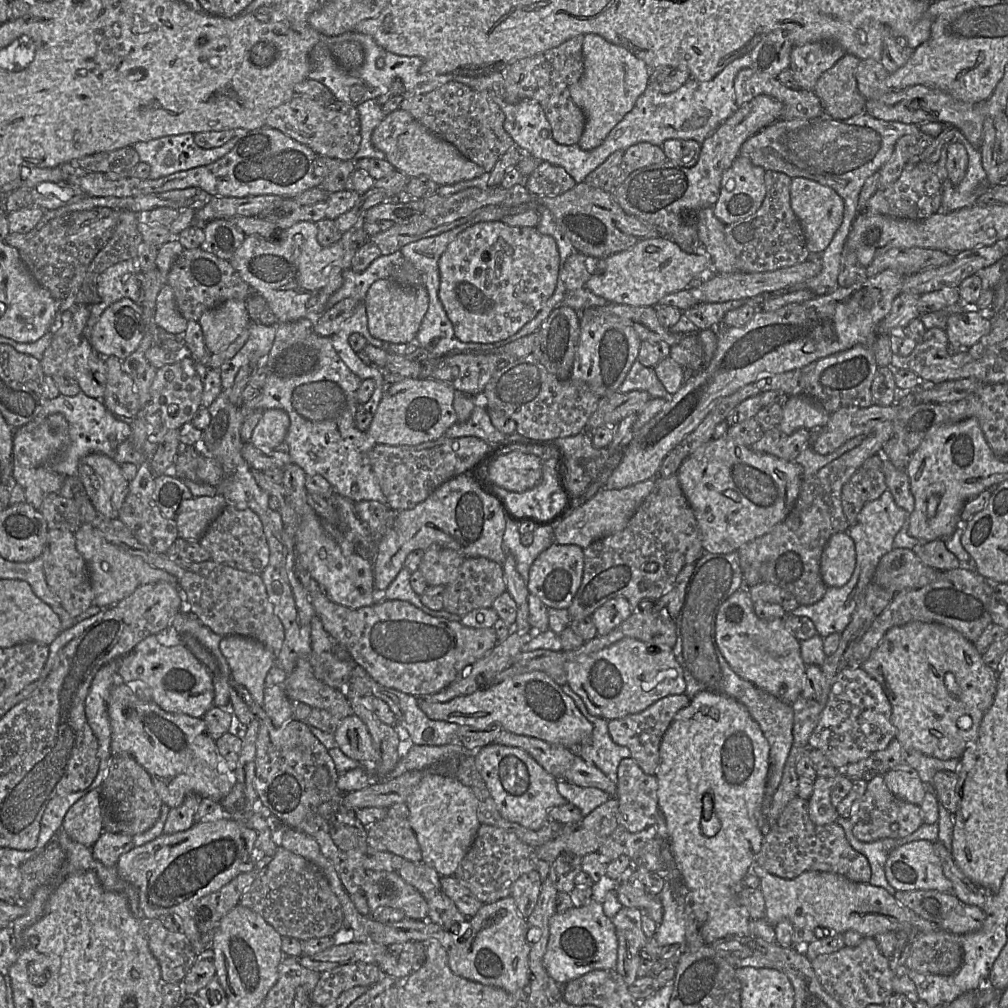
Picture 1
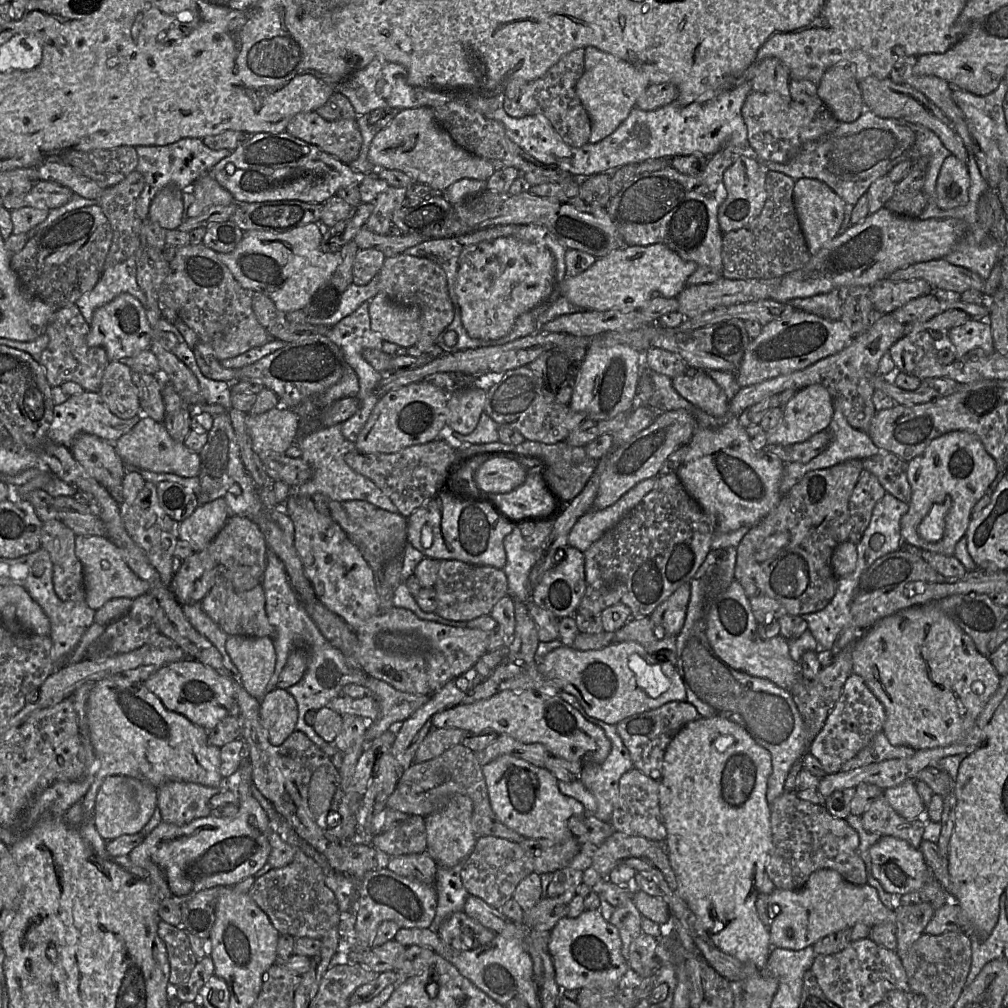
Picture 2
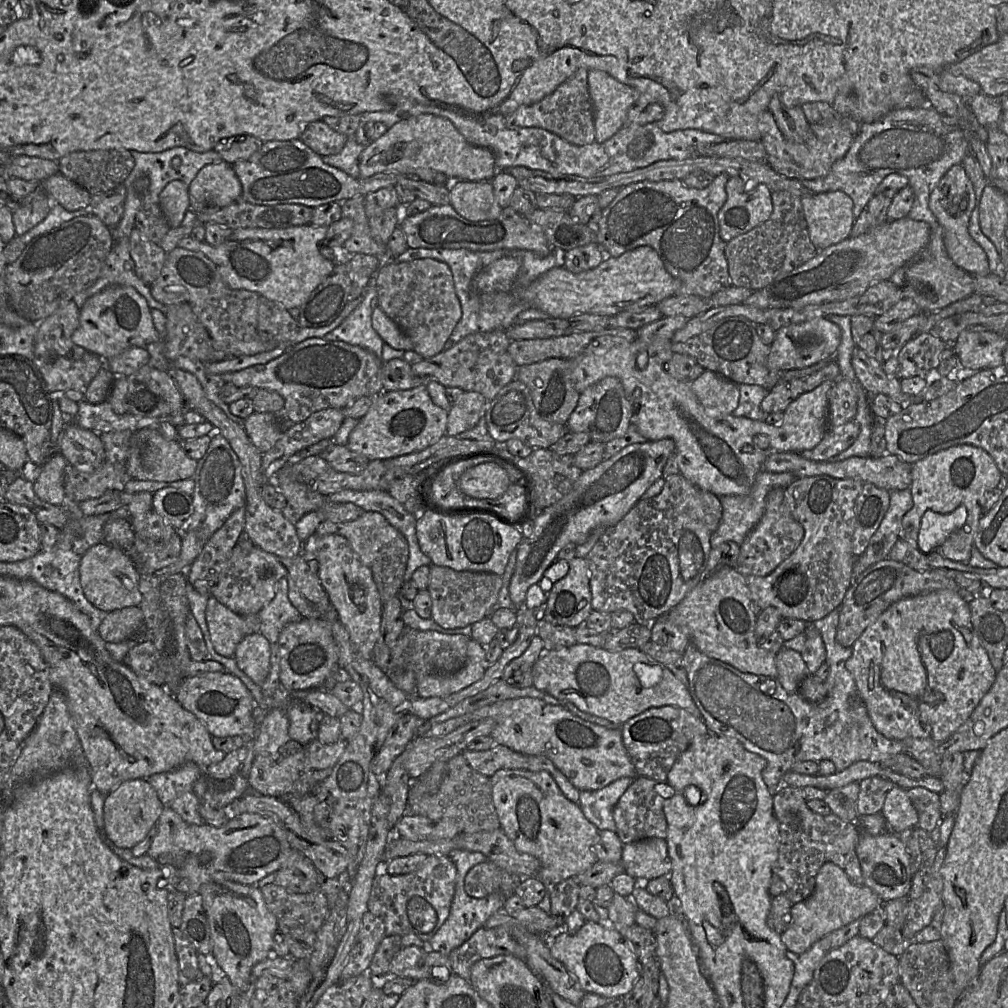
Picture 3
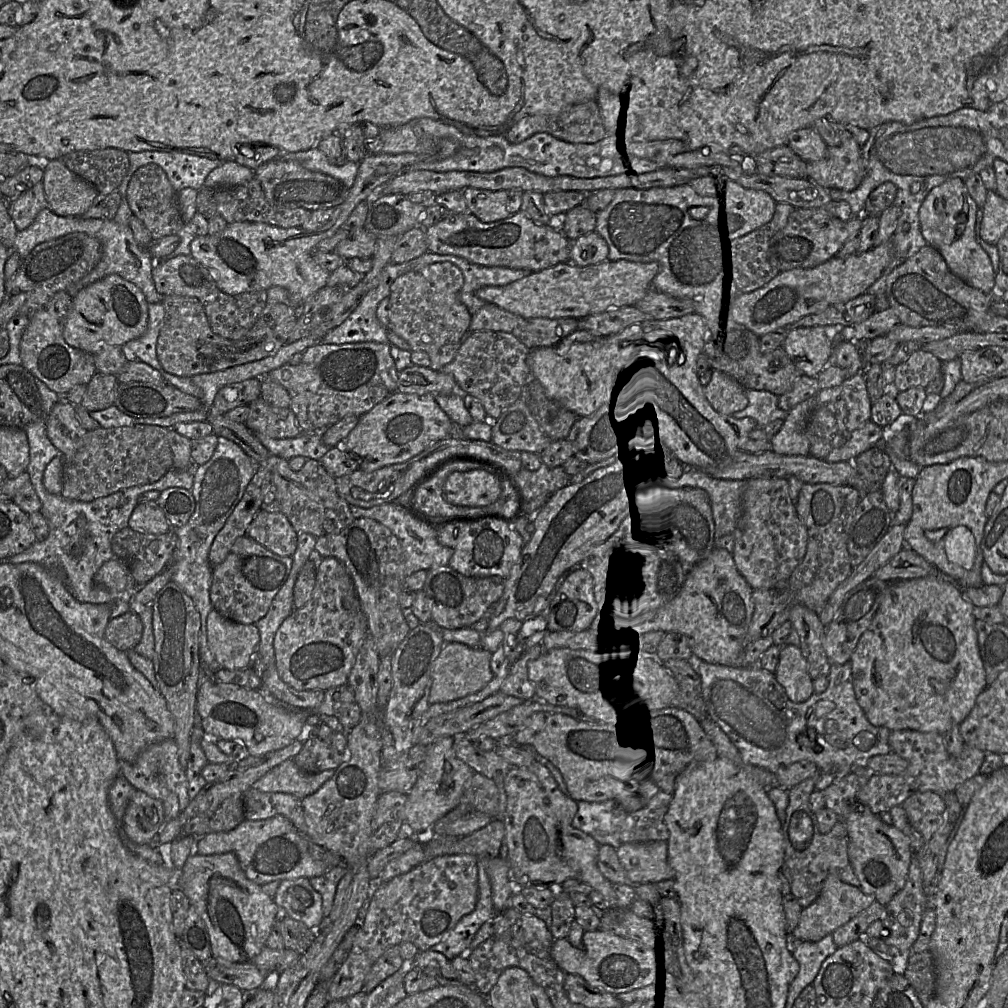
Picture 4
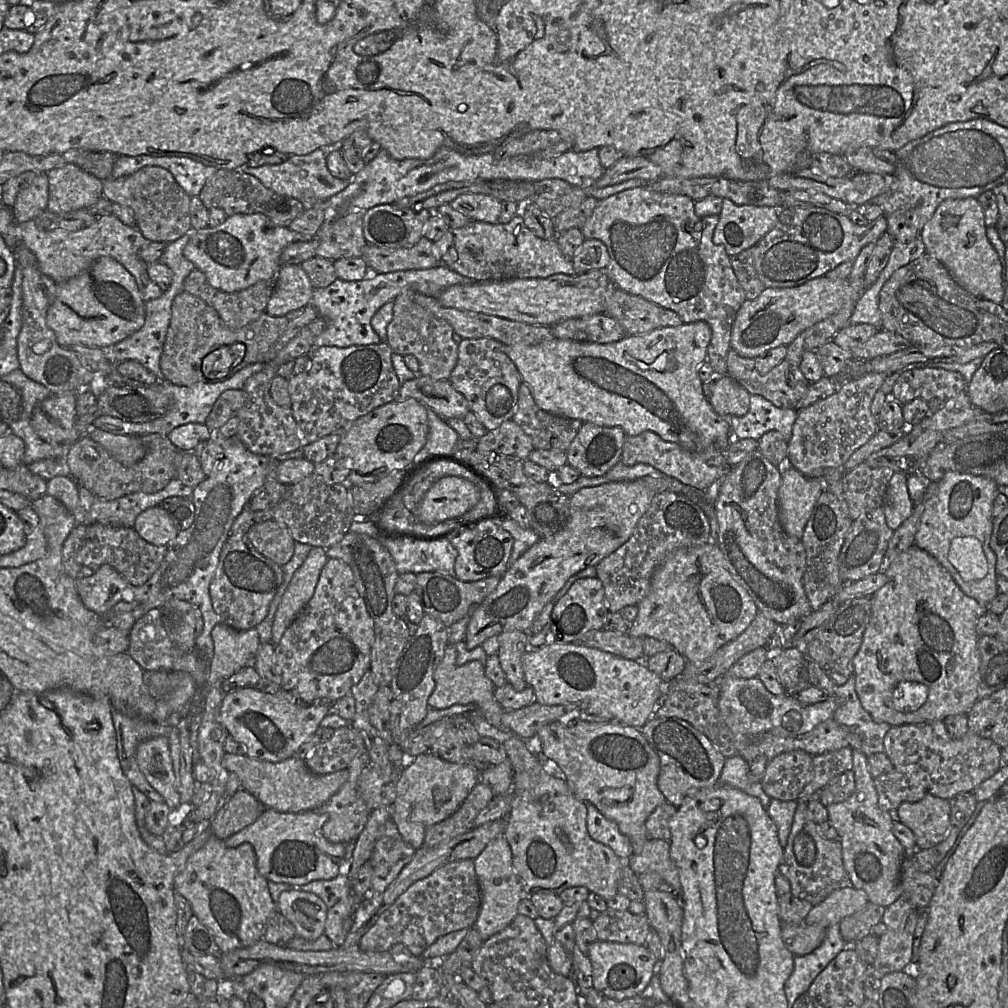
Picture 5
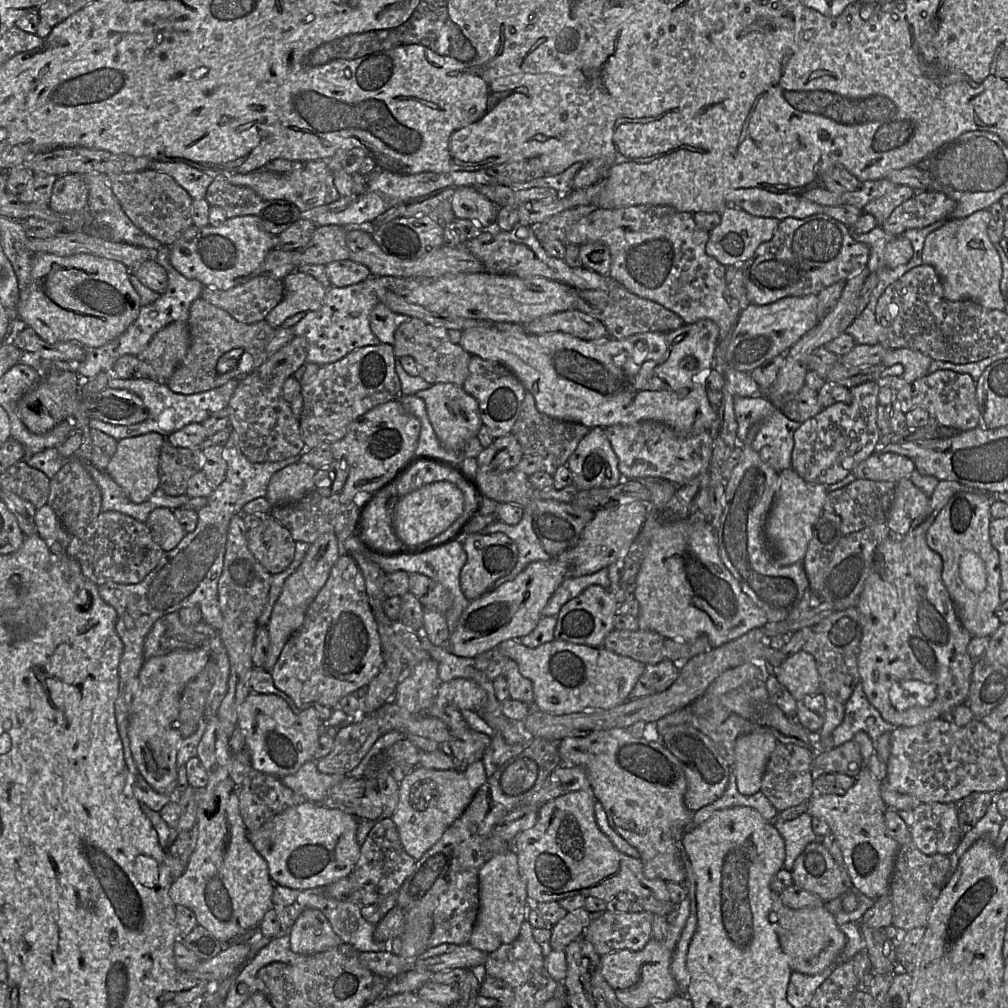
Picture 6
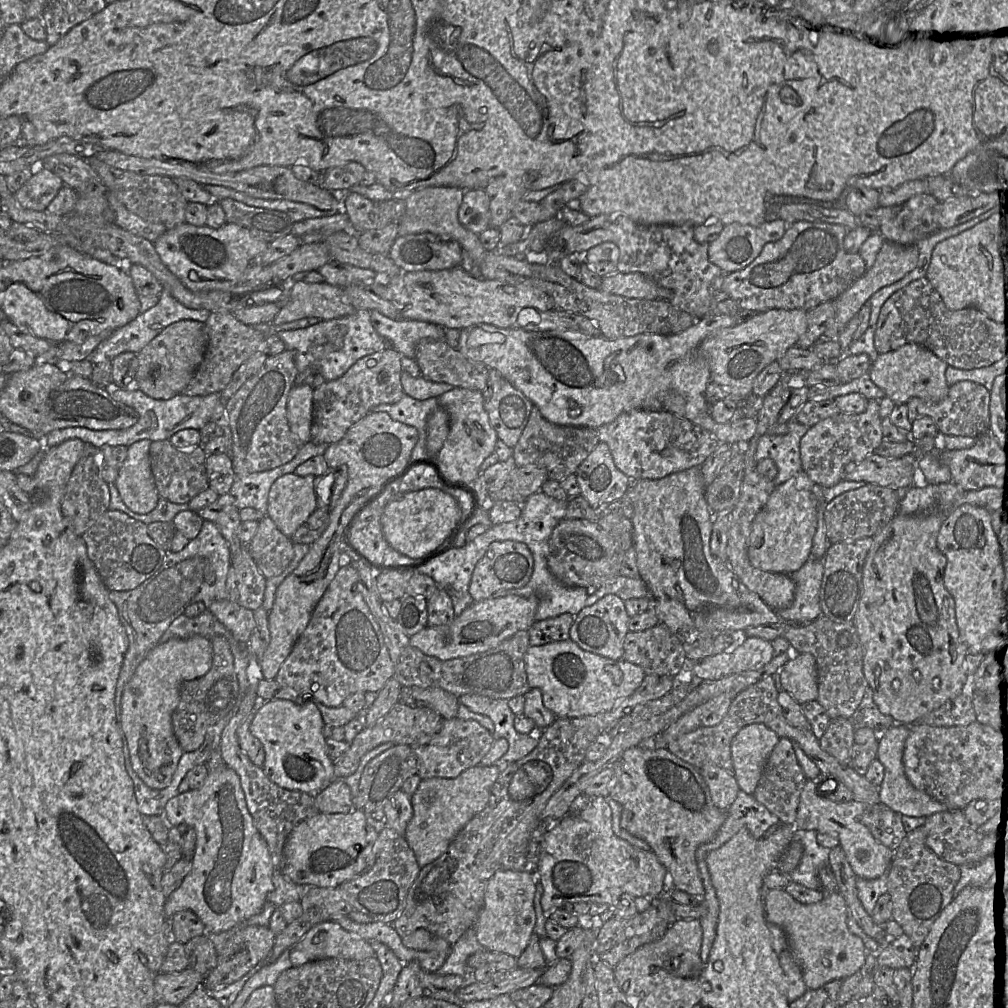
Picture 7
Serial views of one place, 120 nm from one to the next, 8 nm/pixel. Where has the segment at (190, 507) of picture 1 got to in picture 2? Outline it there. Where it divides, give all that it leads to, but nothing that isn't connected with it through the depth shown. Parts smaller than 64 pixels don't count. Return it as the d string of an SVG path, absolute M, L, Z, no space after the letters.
M224 498L198 505L191 516L179 523L179 539L200 552L212 542L227 520L228 507Z

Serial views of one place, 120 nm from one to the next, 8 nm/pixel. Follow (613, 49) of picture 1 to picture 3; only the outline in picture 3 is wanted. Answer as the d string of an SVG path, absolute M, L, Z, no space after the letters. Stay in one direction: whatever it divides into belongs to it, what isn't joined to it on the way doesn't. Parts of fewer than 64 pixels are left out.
M601 70L588 71L588 88L593 105L595 142L602 143L625 124L638 91Z

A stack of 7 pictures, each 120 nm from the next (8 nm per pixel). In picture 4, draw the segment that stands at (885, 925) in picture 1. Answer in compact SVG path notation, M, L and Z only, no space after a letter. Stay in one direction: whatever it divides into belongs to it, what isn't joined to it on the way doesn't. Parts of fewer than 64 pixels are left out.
M829 874L816 900L802 909L799 922L791 934L799 941L817 942L826 935L832 934L834 930L857 916L874 901L875 897L865 894L860 887L841 881L835 874Z

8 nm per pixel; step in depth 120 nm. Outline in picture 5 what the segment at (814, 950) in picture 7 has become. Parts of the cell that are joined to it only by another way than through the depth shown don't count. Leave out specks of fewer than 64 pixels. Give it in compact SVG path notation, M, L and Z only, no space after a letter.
M783 923L783 941L794 956L803 956L813 952L823 942L825 935L826 928L817 924Z

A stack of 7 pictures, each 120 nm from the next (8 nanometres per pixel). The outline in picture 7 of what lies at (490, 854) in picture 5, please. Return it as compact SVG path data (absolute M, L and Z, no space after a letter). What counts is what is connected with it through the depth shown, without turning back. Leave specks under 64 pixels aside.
M513 870L497 871L488 881L484 904L473 926L483 949L518 958L526 949L533 934L535 874Z

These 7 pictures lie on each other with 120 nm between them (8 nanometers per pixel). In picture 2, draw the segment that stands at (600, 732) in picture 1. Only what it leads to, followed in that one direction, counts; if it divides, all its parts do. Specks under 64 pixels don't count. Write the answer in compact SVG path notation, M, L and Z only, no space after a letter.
M561 690L556 695L577 709L580 714L589 722L600 726L612 744L611 752L607 759L601 764L585 763L580 775L580 781L594 795L597 801L597 810L594 813L595 817L603 822L610 822L612 819L613 807L619 794L619 781L621 776L627 771L634 768L628 749L625 747L620 735L617 732L616 725L605 723L599 719L591 717L579 703L577 698L572 694Z

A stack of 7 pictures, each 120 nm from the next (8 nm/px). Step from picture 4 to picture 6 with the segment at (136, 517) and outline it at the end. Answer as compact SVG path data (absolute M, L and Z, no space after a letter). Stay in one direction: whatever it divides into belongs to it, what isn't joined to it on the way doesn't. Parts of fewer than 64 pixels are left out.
M168 508L154 509L145 523L154 541L164 552L174 549L186 535L173 511Z

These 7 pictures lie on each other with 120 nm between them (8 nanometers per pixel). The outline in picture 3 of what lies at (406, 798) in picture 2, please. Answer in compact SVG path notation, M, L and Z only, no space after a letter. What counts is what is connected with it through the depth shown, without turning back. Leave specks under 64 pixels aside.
M461 753L447 761L447 771L437 793L414 797L409 789L406 815L421 815L431 820L454 820L462 833L492 831L501 828L493 804L490 778L474 770Z

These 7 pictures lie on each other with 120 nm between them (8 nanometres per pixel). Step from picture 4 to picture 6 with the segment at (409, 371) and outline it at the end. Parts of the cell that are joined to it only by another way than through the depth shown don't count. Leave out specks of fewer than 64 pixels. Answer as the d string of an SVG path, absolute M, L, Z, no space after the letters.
M436 383L425 390L418 391L415 396L424 400L432 427L441 446L447 451L463 450L467 440L475 437L483 425L477 400L461 386L452 383Z

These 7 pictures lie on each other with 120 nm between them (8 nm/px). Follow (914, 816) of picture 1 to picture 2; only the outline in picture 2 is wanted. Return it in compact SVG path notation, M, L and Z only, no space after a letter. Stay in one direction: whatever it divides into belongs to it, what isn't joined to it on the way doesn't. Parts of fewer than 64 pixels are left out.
M884 795L872 802L869 809L861 815L861 820L864 829L870 833L896 837L920 849L925 818L903 818L889 805Z

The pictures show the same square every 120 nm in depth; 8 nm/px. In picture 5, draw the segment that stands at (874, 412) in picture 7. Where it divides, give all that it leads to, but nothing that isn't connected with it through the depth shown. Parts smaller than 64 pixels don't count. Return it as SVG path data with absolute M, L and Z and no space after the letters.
M873 372L848 379L833 395L798 411L788 442L790 466L809 478L822 478L825 472L843 468L850 456L879 430L871 404L887 376Z

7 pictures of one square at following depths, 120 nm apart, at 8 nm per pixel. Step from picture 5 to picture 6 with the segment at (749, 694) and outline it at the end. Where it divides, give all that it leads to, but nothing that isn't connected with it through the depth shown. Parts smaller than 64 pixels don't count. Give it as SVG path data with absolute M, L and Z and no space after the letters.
M861 682L855 687L851 697L844 704L844 719L833 731L834 747L852 741L858 732L865 732L871 738L874 747L885 732L892 732L895 726L886 722L868 701Z

